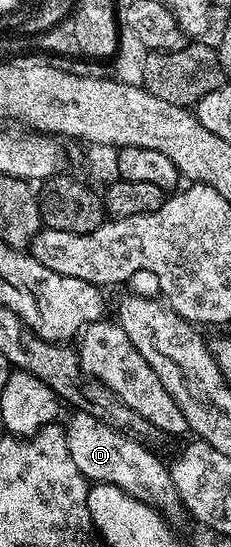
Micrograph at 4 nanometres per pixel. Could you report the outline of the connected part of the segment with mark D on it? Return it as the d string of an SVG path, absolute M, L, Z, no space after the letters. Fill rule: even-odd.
M74 411L72 415L69 424L66 423L65 426L66 443L69 444L73 464L76 464L89 482L103 482L119 487L134 499L154 506L168 519L175 520L179 514L182 515L182 499L173 484L171 471L165 462L163 464L160 458L153 454L155 452L150 447L137 444L129 437L114 432L113 428L88 413Z

